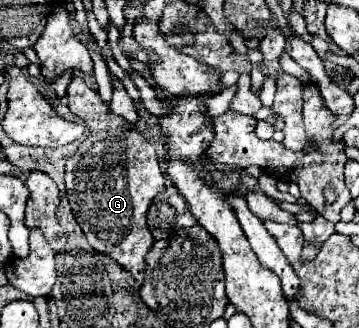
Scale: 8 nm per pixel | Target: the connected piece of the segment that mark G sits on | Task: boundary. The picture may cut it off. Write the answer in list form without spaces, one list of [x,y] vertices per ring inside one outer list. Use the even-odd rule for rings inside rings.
[[[83,77],[71,79],[67,101],[71,113],[81,117],[89,131],[77,153],[67,159],[65,165],[67,199],[73,215],[93,249],[113,257],[119,265],[131,271],[139,283],[143,283],[145,255],[155,241],[145,215],[153,197],[161,193],[167,183],[155,147],[143,137],[137,125],[113,115],[109,105],[85,83]]]

